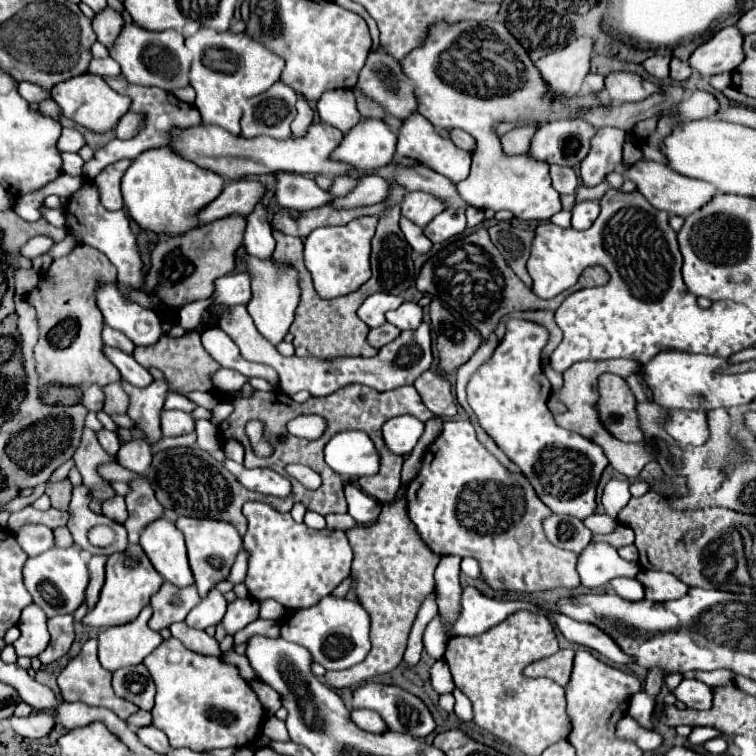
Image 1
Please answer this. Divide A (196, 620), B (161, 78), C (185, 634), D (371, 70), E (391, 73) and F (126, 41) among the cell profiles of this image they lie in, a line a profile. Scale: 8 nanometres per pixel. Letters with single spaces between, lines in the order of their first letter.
A
B F
C
D E

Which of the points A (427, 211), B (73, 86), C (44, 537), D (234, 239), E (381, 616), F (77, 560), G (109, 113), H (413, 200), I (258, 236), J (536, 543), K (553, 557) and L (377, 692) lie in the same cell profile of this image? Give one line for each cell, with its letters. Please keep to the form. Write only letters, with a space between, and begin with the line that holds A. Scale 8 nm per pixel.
A H
B G
C
D
E
F
I
J K
L

